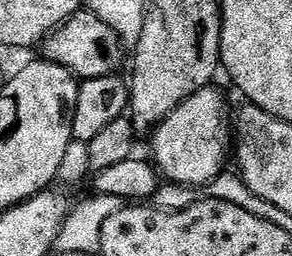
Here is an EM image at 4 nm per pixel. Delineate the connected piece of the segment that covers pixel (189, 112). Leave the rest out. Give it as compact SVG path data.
M207 87L196 91L184 103L176 107L176 111L169 113L165 119L149 134L150 154L149 160L155 169L167 182L175 185L192 185L206 187L209 181L214 181L222 173L222 164L228 161L228 150L232 145L232 117L226 114L226 101L222 93L215 87Z

